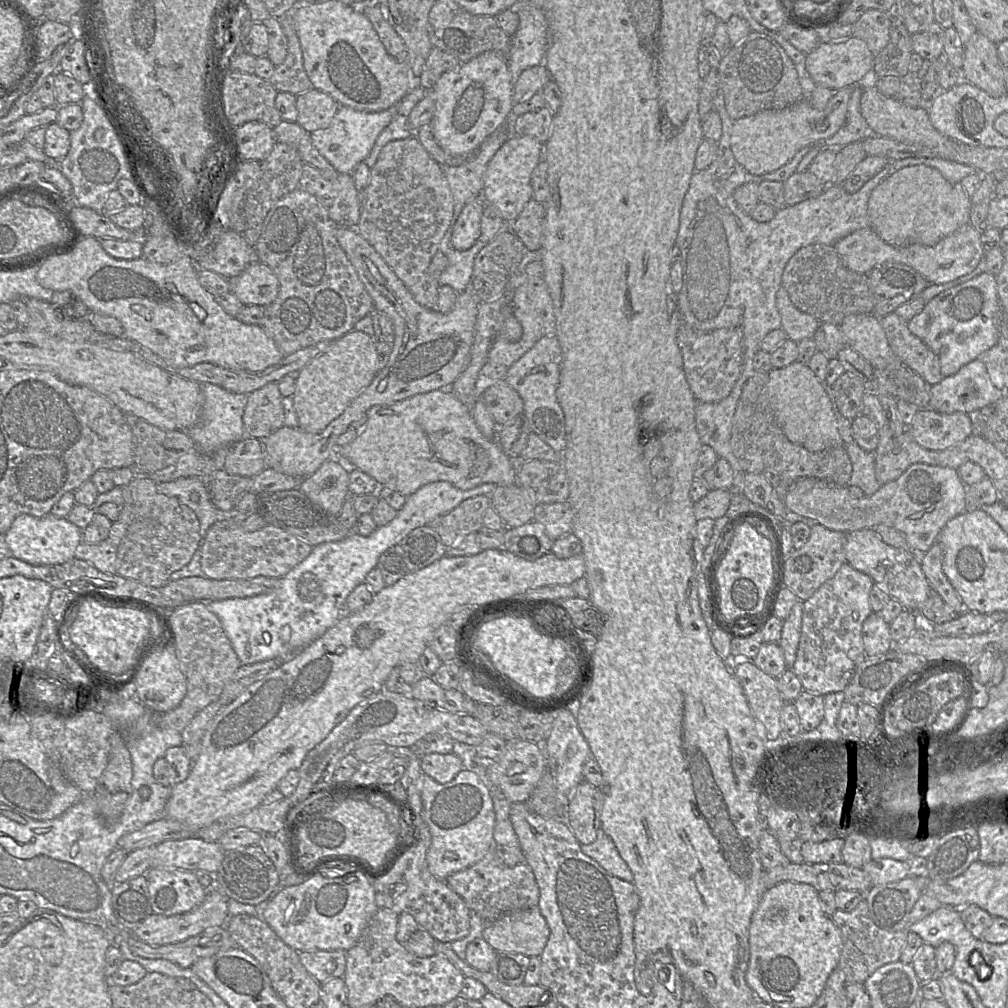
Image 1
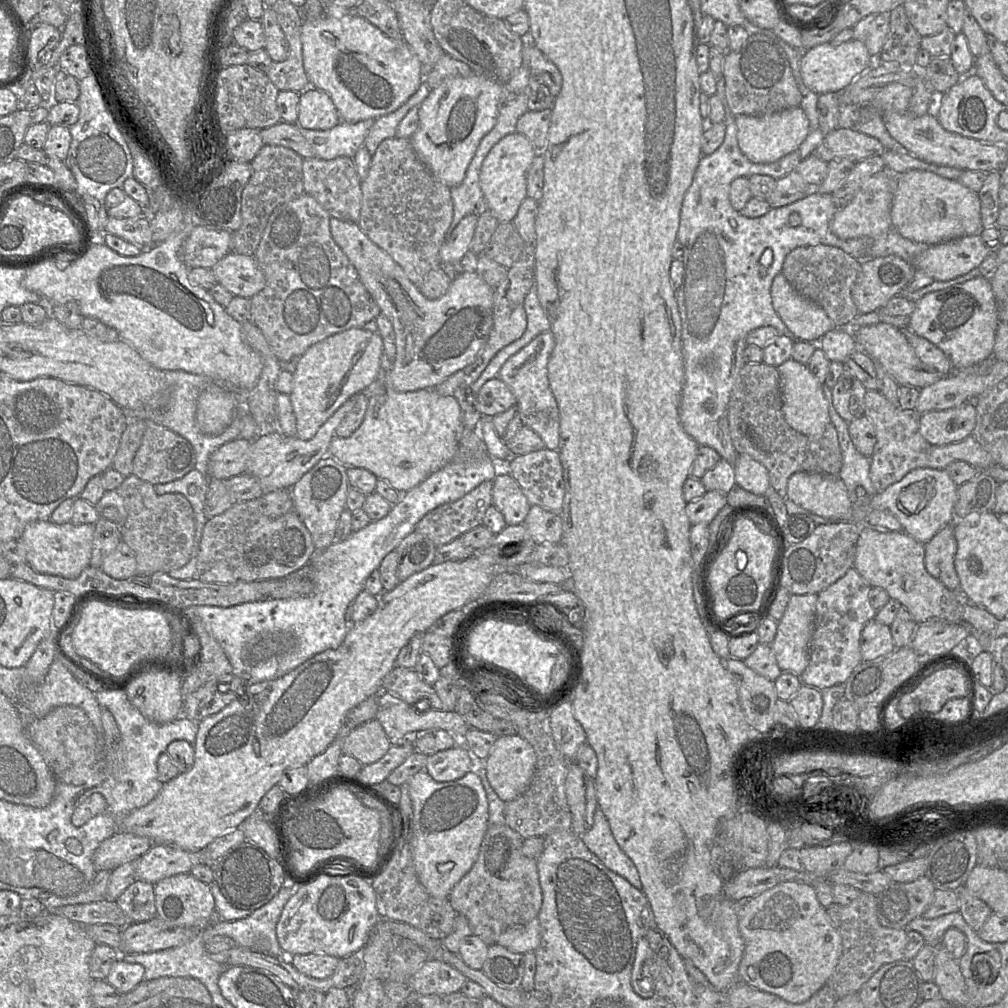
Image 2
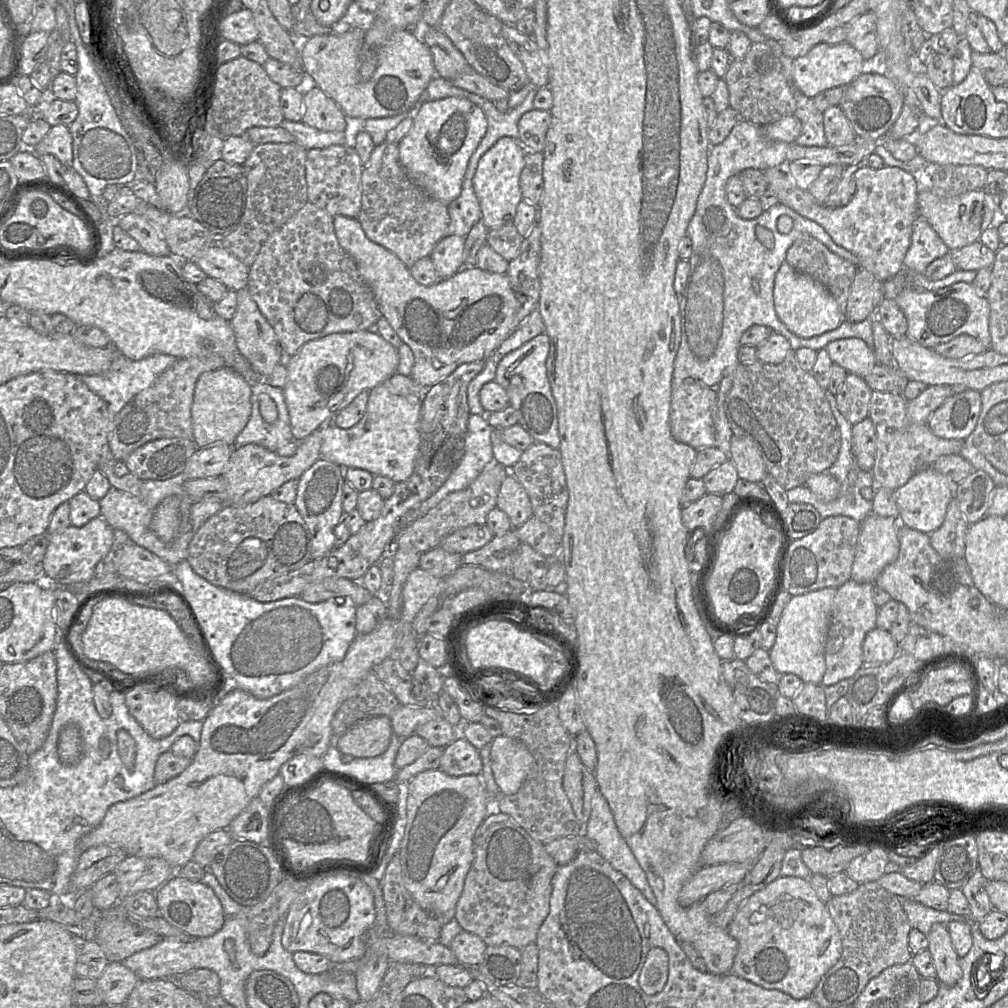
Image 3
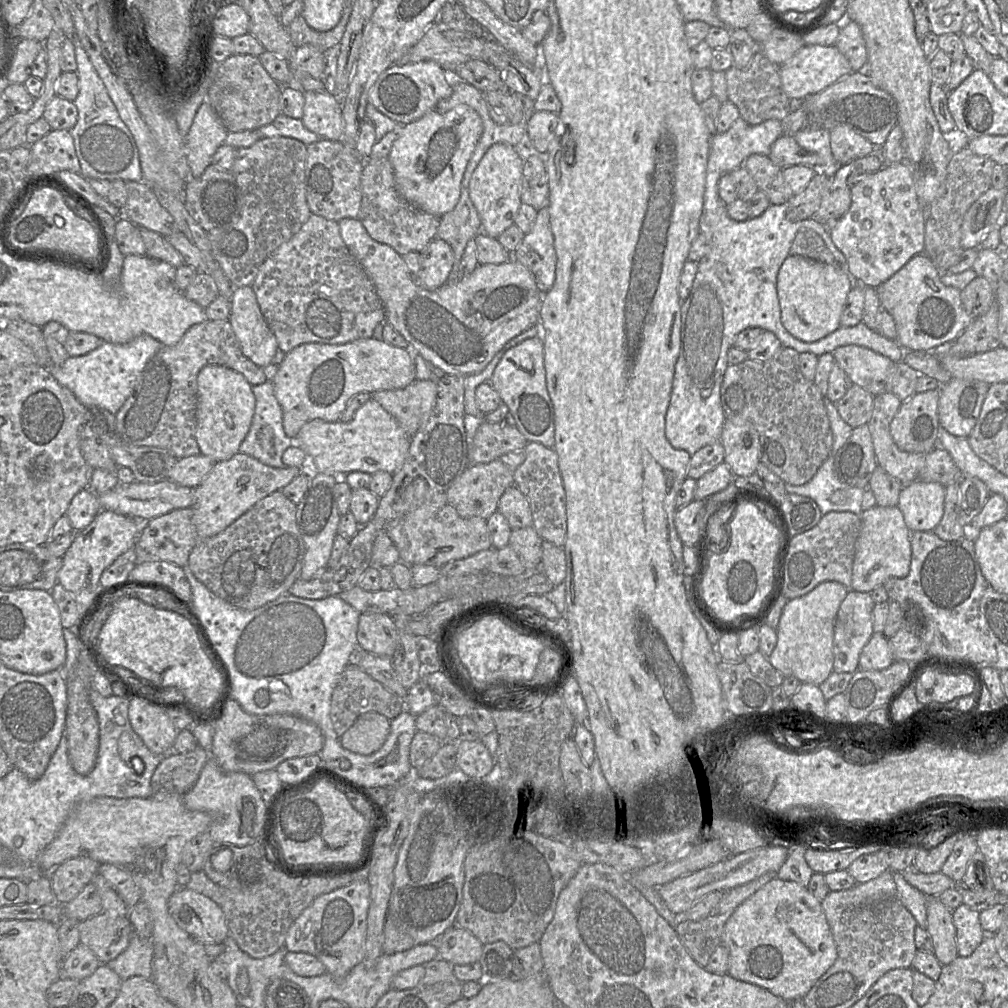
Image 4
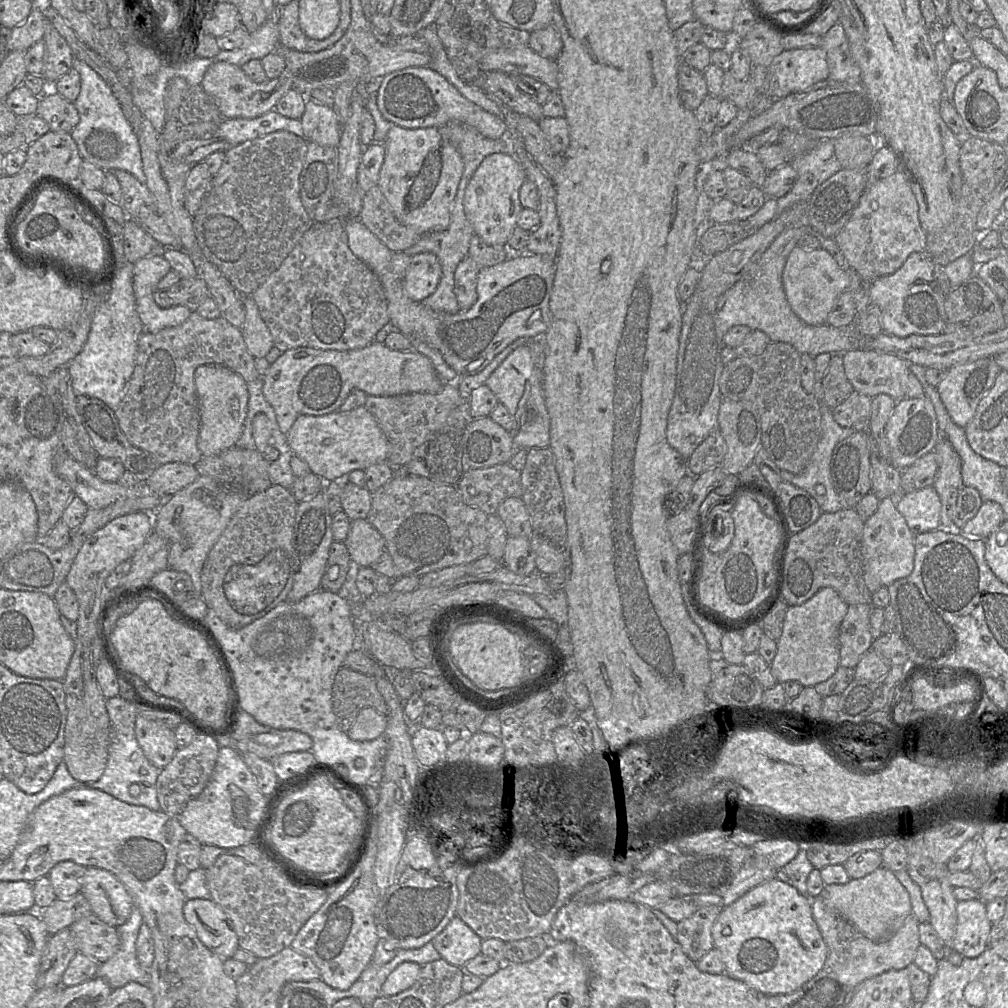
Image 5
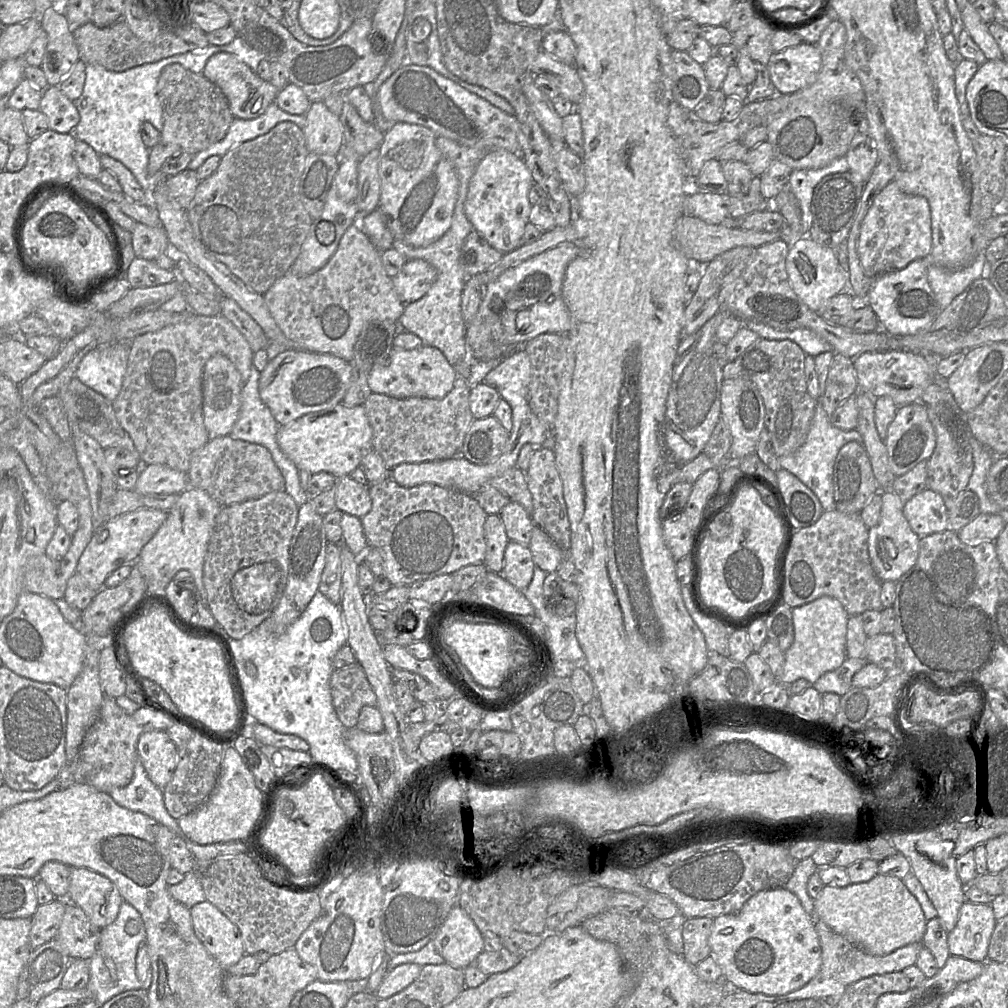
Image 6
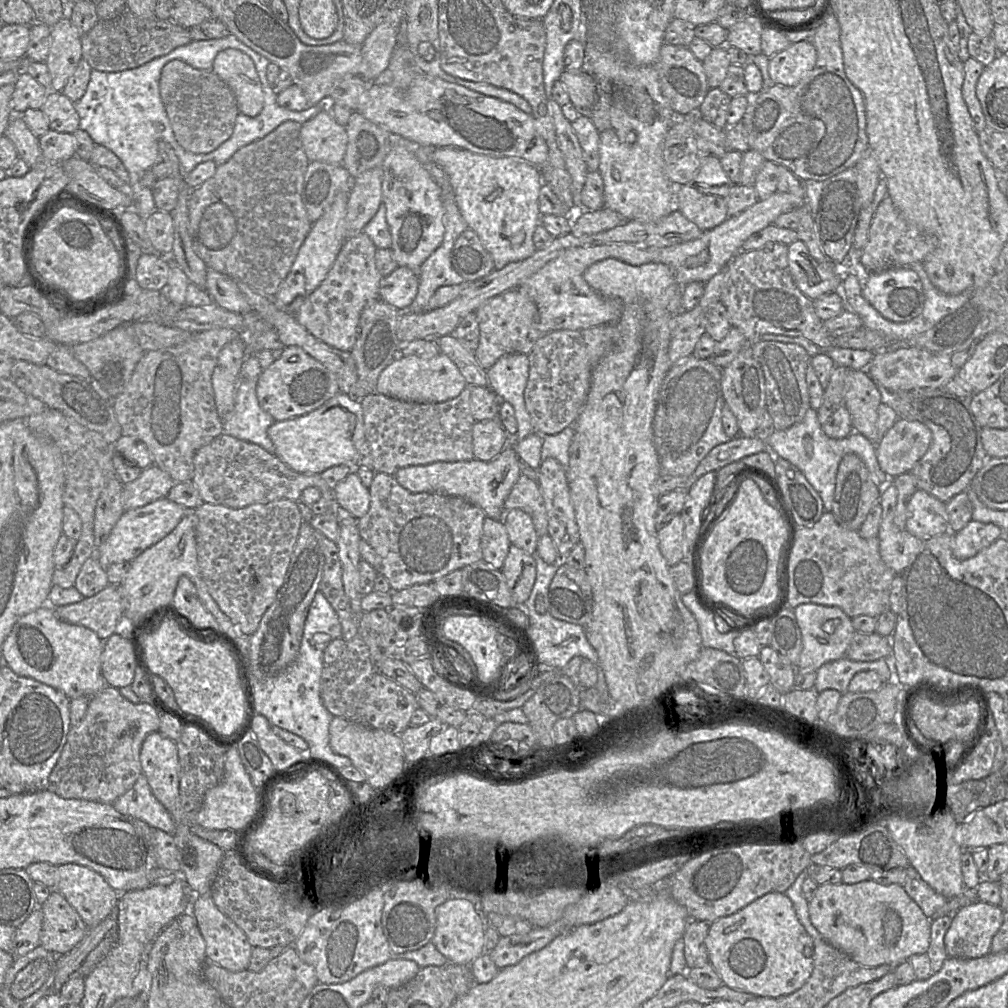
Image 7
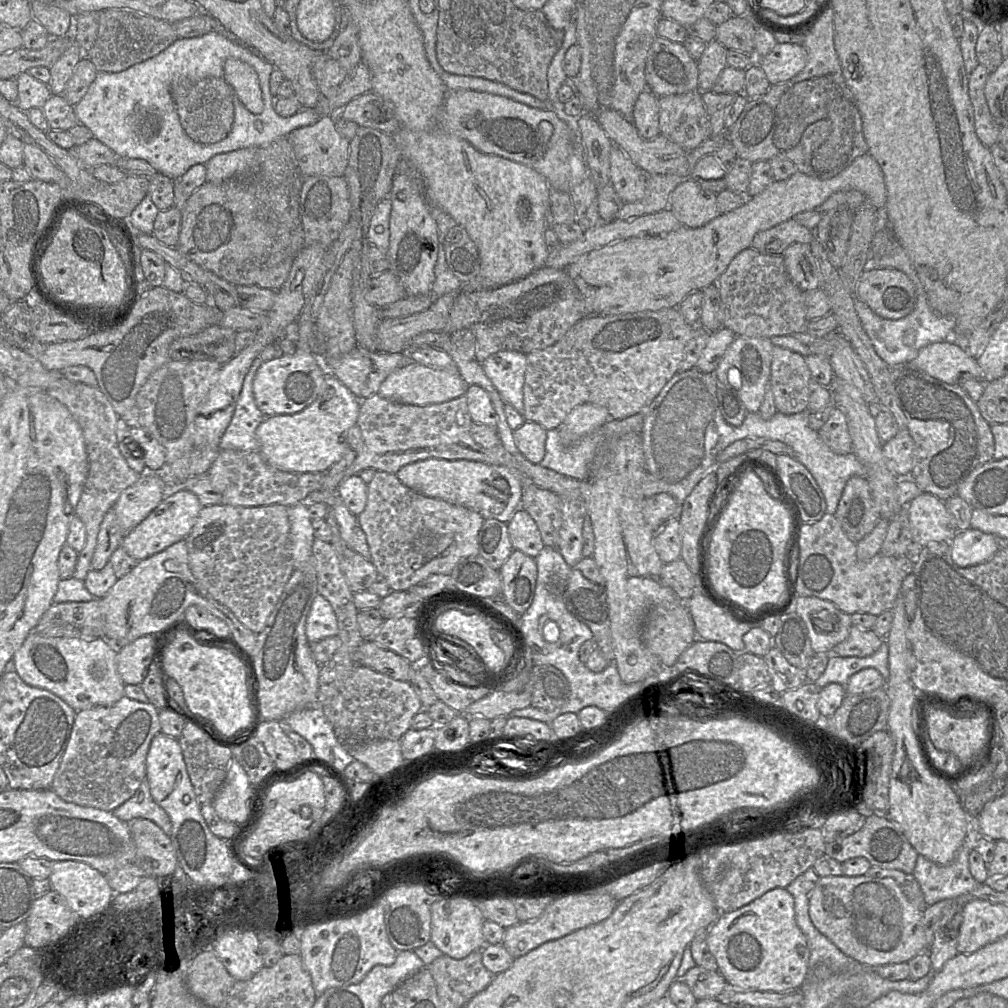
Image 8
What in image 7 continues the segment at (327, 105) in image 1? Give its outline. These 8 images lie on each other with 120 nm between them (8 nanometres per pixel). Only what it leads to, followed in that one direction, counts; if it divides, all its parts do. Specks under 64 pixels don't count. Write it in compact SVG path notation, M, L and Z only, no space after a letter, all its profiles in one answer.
M323 110L301 124L300 139L309 160L341 164L347 148L345 127Z

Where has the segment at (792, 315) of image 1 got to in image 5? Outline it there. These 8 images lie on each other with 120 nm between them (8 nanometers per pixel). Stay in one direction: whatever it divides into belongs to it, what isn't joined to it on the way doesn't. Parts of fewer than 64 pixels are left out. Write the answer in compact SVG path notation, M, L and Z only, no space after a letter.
M796 246L788 256L782 281L792 311L806 324L818 326L827 323L835 301L849 287L850 275L849 268L840 267L827 250L804 250Z

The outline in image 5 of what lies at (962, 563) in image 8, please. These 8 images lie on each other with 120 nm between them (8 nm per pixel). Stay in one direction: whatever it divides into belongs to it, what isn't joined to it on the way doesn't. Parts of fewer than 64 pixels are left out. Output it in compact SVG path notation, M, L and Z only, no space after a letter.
M984 501L976 516L969 520L961 533L974 538L987 538L1005 521L1002 507L993 501Z

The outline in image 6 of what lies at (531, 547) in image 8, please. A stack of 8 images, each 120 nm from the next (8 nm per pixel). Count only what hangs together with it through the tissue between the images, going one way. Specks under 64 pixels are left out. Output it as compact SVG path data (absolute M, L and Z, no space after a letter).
M511 502L501 509L499 516L509 541L528 546L534 527L531 515L519 503Z

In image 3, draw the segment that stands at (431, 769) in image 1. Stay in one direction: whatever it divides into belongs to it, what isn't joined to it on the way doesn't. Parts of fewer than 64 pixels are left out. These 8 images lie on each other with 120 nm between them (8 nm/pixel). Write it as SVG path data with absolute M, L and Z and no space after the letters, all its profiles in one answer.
M458 738L444 748L439 770L449 776L477 775L482 772L482 760L477 750L465 738Z

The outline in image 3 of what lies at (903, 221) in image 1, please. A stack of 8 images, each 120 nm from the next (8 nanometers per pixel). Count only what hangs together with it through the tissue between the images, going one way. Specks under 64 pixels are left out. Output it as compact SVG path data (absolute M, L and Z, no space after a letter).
M921 190L917 196L918 215L923 216L951 249L959 249L979 240L990 226L995 213L995 203L983 190L968 191L950 198L940 198L931 190Z

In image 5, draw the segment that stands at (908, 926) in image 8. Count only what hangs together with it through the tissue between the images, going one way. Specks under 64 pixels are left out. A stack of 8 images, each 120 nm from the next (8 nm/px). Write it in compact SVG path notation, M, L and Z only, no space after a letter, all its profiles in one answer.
M880 867L863 878L851 879L846 884L825 885L821 896L829 908L875 942L887 940L912 913L907 890L897 879L895 872L885 867Z

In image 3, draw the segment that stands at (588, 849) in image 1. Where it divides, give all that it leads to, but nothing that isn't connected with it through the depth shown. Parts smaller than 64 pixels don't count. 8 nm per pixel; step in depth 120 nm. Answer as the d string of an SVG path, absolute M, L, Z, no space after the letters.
M597 790L591 801L591 812L588 822L583 827L583 834L595 843L595 851L600 854L615 870L622 873L641 891L644 897L656 907L657 899L647 880L647 876L626 841L620 835L612 812L603 795Z

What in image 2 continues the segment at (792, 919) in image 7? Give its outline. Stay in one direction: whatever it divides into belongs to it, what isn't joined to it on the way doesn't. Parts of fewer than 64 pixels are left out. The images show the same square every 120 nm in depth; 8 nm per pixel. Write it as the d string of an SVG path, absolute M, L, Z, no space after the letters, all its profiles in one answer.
M784 881L739 905L739 931L745 949L738 968L742 982L783 1000L800 1004L819 991L832 975L842 954L842 938L818 898L812 883Z

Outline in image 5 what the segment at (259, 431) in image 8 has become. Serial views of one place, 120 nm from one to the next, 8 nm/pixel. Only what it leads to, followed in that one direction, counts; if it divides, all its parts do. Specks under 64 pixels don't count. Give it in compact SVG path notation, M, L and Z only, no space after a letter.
M365 405L359 406L348 412L337 410L321 416L300 415L286 433L286 437L293 454L305 461L310 471L325 482L330 482L340 477L347 477L348 474L354 470L365 471L371 465L386 462L387 460L387 440L375 418L366 409Z

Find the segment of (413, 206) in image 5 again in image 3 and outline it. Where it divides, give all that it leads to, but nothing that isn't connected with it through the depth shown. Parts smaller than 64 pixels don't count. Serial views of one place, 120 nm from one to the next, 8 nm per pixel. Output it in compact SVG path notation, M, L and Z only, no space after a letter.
M466 98L427 101L418 109L409 132L398 142L400 162L418 187L449 204L461 193L469 159L487 131L483 110Z

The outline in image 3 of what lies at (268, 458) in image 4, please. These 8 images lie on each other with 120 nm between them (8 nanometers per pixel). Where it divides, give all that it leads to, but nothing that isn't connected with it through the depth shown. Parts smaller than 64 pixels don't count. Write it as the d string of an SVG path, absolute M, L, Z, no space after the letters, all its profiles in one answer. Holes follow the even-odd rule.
M261 377L258 383L250 387L252 390L251 414L246 426L237 435L234 447L258 444L277 453L278 448L293 441L283 389L270 386ZM261 393L267 394L276 405L278 417L273 424L264 422L260 415L258 397Z

